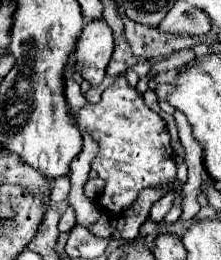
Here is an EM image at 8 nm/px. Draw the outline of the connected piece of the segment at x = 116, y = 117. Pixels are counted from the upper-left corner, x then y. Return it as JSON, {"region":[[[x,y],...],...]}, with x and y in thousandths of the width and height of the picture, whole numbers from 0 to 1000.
{"region":[[[529,296],[511,327],[466,350],[448,396],[376,404],[339,450],[339,481],[376,519],[403,512],[448,558],[448,588],[412,619],[412,650],[484,696],[448,758],[448,788],[466,804],[557,819],[620,765],[647,719],[710,719],[792,688],[801,642],[783,588],[765,588],[747,465],[647,396],[620,342],[584,335],[566,296]]]}

